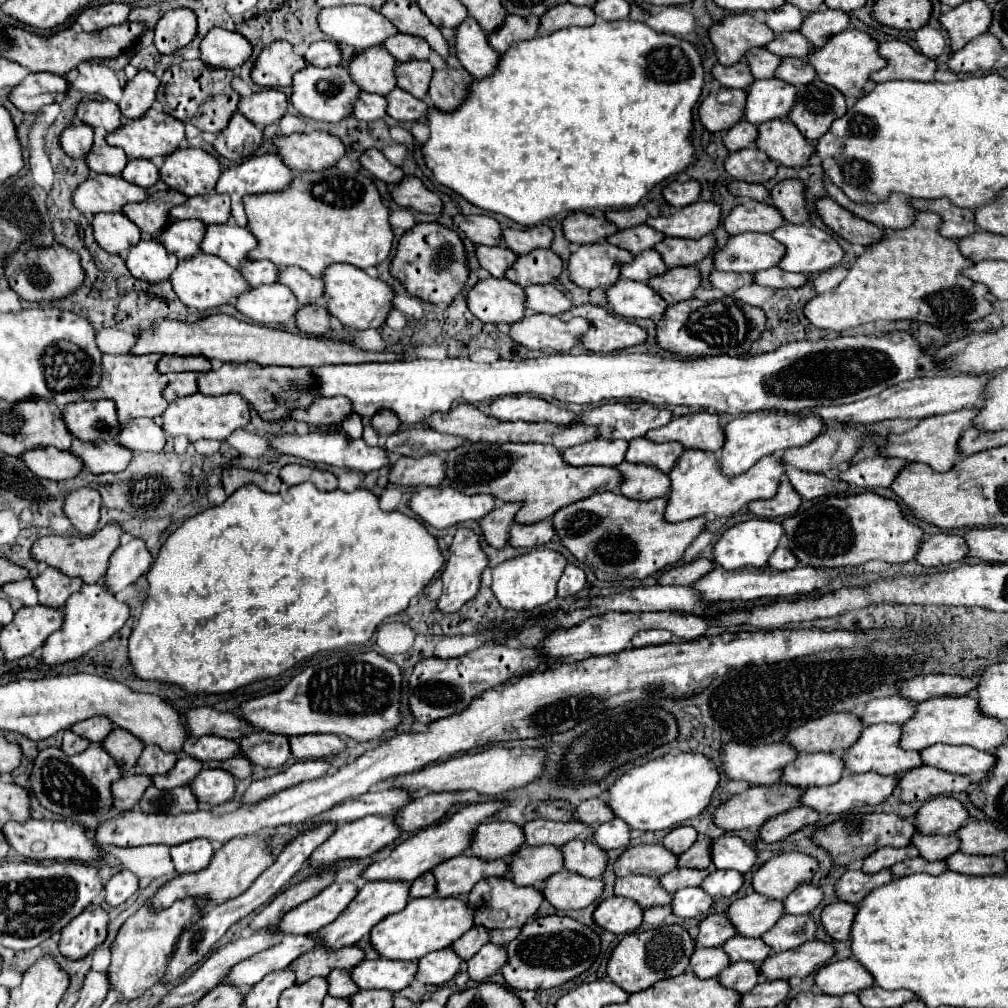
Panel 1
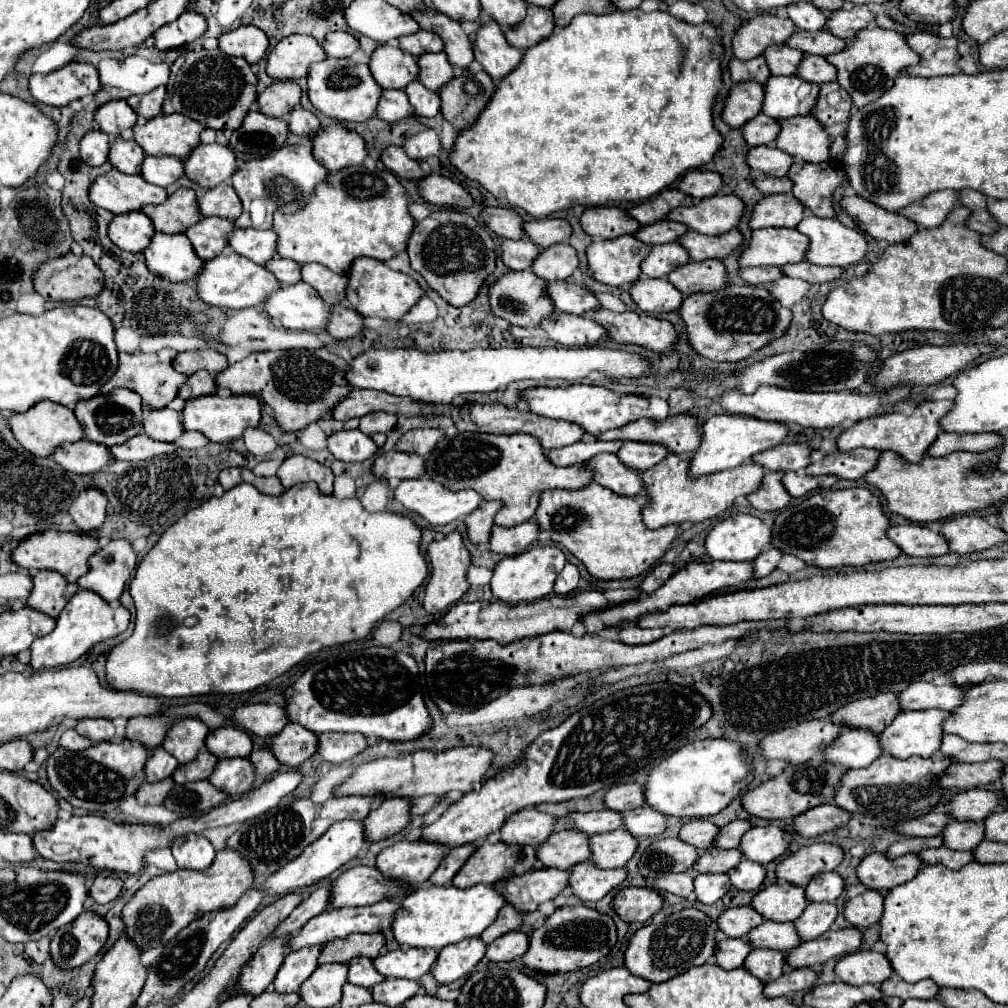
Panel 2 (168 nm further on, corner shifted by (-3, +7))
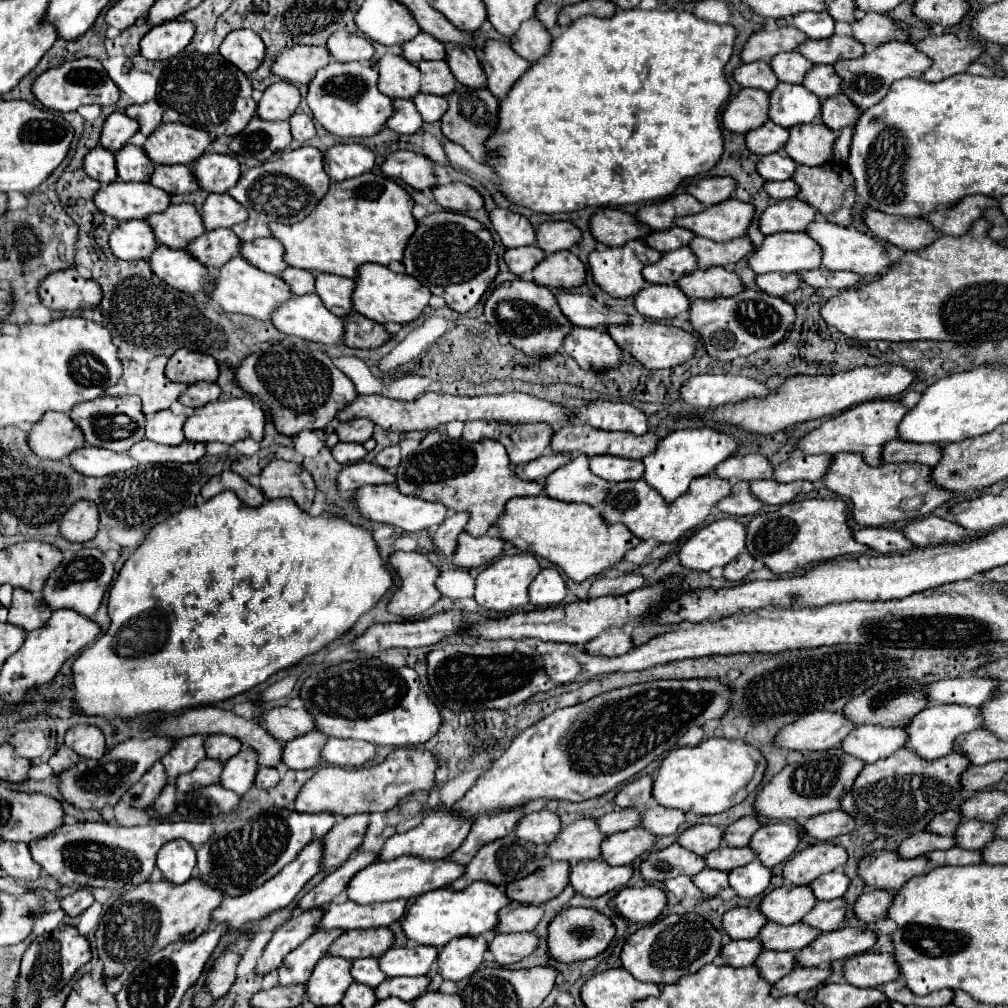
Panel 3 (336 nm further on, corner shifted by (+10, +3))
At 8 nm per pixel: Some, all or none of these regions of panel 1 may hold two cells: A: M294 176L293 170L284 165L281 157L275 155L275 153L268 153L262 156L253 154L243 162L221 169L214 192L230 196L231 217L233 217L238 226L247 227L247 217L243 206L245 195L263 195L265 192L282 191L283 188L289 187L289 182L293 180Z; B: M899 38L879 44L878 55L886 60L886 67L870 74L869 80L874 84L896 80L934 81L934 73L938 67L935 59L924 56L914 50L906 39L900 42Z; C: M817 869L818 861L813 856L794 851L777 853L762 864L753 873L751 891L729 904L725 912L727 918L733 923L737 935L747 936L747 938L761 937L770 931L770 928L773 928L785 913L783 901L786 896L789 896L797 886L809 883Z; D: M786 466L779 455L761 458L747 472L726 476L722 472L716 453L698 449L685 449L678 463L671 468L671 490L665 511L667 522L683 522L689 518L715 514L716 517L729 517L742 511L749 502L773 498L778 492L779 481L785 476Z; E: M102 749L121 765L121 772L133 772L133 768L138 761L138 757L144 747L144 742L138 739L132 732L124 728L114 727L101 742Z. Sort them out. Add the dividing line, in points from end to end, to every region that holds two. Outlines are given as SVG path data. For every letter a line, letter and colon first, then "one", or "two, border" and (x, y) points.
A: one
B: one
C: two, border (750, 891), (766, 896), (782, 901)
D: one
E: one

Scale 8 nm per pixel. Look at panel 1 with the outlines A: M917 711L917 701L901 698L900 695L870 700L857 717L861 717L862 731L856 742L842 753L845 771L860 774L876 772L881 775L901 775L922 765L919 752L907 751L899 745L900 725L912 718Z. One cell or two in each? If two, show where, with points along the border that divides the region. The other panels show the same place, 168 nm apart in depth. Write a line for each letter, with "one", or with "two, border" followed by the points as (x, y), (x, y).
A: two, border (899, 725), (897, 723), (880, 722), (863, 726)

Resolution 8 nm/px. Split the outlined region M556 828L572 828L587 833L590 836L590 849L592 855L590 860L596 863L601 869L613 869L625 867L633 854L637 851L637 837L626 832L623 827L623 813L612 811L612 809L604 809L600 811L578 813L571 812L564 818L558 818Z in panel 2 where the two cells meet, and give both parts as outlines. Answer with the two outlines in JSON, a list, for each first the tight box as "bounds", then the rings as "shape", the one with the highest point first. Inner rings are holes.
[{"bounds":[556,809,623,836],"shape":[[[604,809],[600,811],[578,813],[571,812],[564,818],[558,818],[556,828],[572,828],[587,833],[589,836],[593,834],[610,833],[623,827],[623,813],[612,811],[612,809]]]},{"bounds":[590,827,637,869],"shape":[[[622,827],[610,833],[593,834],[590,836],[590,860],[601,869],[625,867],[637,851],[637,837],[626,832]]]}]

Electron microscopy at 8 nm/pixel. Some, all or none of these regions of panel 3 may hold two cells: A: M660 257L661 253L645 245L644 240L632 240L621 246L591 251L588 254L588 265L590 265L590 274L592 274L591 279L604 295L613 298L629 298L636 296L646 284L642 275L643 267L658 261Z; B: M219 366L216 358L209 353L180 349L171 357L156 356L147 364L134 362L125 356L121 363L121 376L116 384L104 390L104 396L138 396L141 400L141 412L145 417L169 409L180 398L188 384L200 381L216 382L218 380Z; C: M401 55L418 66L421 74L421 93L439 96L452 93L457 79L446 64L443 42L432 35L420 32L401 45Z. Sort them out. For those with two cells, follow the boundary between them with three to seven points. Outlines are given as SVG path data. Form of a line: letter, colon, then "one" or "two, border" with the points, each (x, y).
A: one
B: two, border (169, 358), (164, 366), (163, 372), (165, 375), (170, 380), (187, 384)
C: two, border (444, 60), (423, 59), (416, 64)

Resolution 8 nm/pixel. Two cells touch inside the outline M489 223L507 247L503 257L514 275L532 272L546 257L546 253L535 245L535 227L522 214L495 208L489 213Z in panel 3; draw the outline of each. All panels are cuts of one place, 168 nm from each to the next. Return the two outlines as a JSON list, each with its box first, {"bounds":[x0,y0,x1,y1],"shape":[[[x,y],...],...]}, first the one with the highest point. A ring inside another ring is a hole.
[{"bounds":[489,208,535,248],"shape":[[[495,208],[489,213],[489,223],[507,248],[535,244],[535,227],[522,214]]]},{"bounds":[503,244,546,276],"shape":[[[532,244],[523,247],[507,248],[503,257],[508,269],[514,275],[520,276],[528,271],[532,272],[534,267],[546,257],[546,253],[540,247]]]}]

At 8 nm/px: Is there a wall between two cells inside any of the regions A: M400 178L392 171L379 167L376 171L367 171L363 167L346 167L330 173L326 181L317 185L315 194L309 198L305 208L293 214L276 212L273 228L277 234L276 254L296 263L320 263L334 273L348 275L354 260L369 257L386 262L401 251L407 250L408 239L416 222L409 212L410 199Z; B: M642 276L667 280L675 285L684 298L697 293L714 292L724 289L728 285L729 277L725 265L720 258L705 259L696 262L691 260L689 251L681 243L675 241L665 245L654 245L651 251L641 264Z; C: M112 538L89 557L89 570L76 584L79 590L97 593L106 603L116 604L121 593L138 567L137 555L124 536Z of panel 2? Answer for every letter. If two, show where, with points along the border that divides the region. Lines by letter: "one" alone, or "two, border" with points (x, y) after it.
A: one
B: two, border (692, 262), (675, 268), (665, 277)
C: one

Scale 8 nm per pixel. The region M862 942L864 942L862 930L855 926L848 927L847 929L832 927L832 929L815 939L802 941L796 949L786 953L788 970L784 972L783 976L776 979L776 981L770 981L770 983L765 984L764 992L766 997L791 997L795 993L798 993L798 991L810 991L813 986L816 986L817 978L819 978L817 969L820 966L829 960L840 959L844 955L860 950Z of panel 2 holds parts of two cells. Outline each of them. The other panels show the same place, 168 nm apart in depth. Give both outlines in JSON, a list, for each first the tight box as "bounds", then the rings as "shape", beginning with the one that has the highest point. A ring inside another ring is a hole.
[{"bounds":[786,926,864,969],"shape":[[[855,926],[847,929],[832,927],[815,939],[802,941],[796,949],[786,953],[787,969],[818,969],[829,960],[840,959],[844,955],[860,950],[862,942],[864,942],[864,936],[860,928]]]},{"bounds":[764,968,819,998],"shape":[[[790,968],[776,981],[766,983],[764,992],[769,998],[791,997],[798,991],[810,991],[816,986],[817,978],[819,978],[817,969]]]}]

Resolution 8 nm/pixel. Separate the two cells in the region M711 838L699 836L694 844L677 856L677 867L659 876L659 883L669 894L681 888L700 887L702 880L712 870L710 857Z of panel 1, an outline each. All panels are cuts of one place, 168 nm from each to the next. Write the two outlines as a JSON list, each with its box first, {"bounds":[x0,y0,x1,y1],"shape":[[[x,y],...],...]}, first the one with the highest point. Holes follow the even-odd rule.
[{"bounds":[677,836,712,870],"shape":[[[699,836],[688,850],[677,856],[677,868],[712,870],[710,846],[711,838]]]},{"bounds":[659,868,710,894],"shape":[[[677,868],[667,872],[666,875],[659,876],[659,883],[669,894],[674,894],[681,888],[700,887],[702,880],[709,875],[710,870]]]}]

